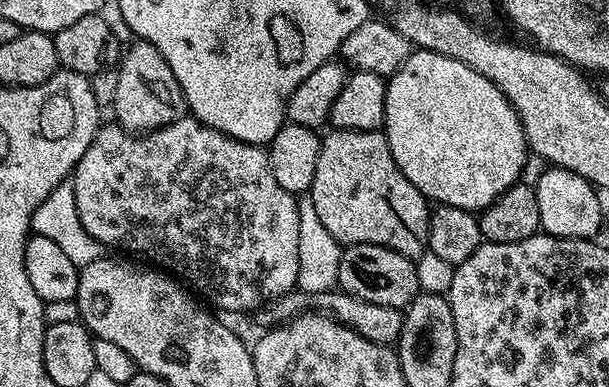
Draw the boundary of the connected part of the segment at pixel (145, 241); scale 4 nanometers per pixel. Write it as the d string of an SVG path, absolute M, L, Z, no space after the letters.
M189 114L182 115L161 128L146 131L144 134L134 134L122 128L117 122L107 124L98 127L91 146L87 146L83 158L79 158L77 167L71 173L75 206L79 210L79 222L83 222L91 238L98 240L106 249L118 248L121 252L130 252L131 255L138 256L138 258L133 257L138 261L166 274L172 274L178 281L188 285L198 297L206 296L210 300L208 303L214 309L222 308L225 312L251 311L252 313L294 291L299 274L299 214L301 210L294 193L283 190L283 186L275 182L275 174L269 165L268 151L262 145L248 144L242 140L224 136L219 130L208 128L206 124Z

